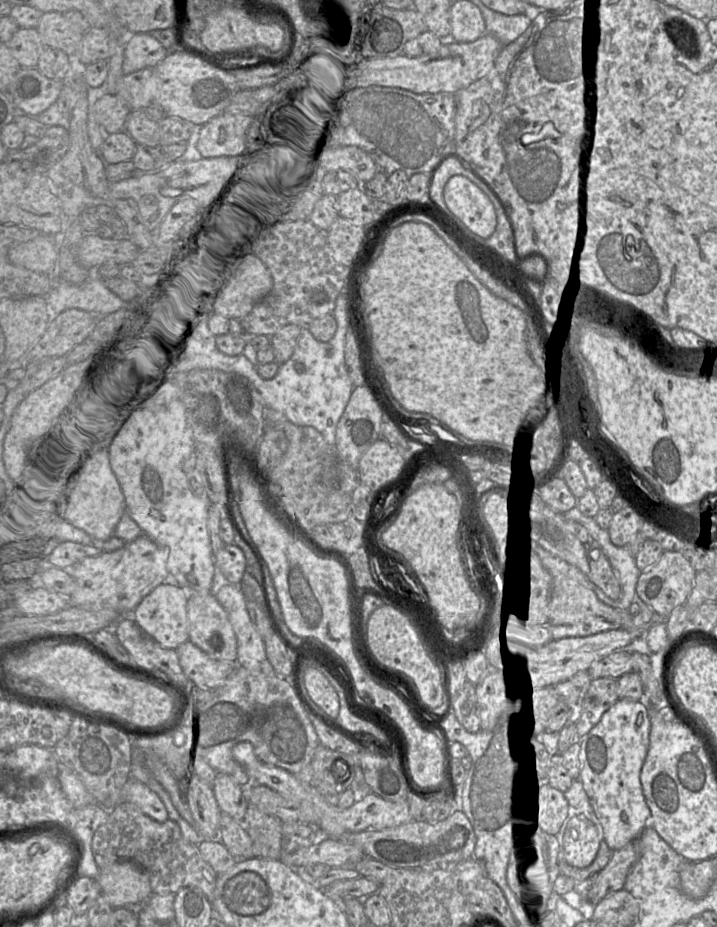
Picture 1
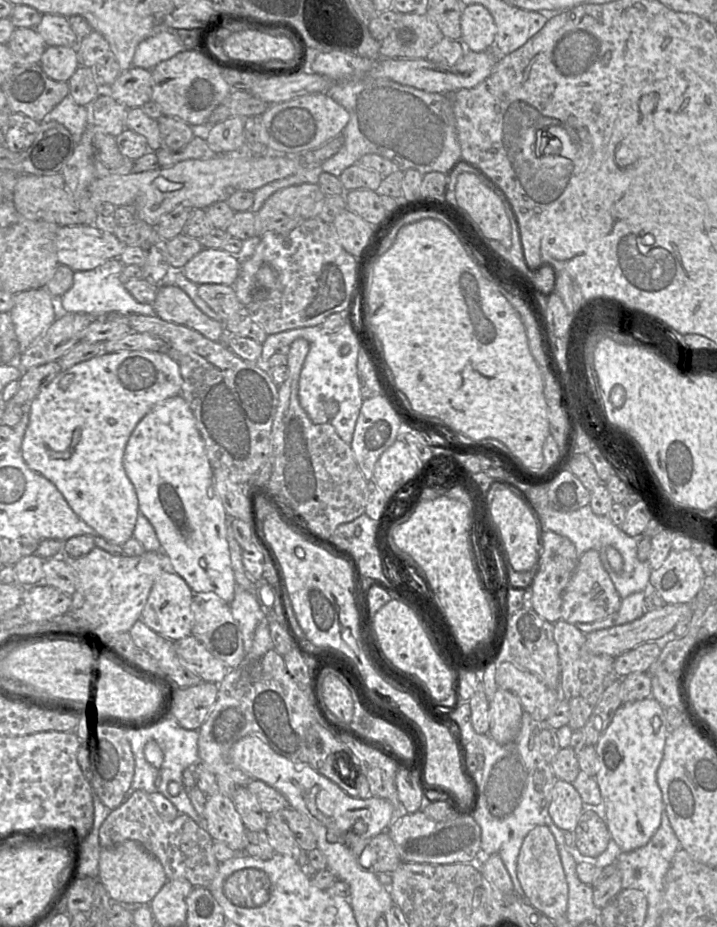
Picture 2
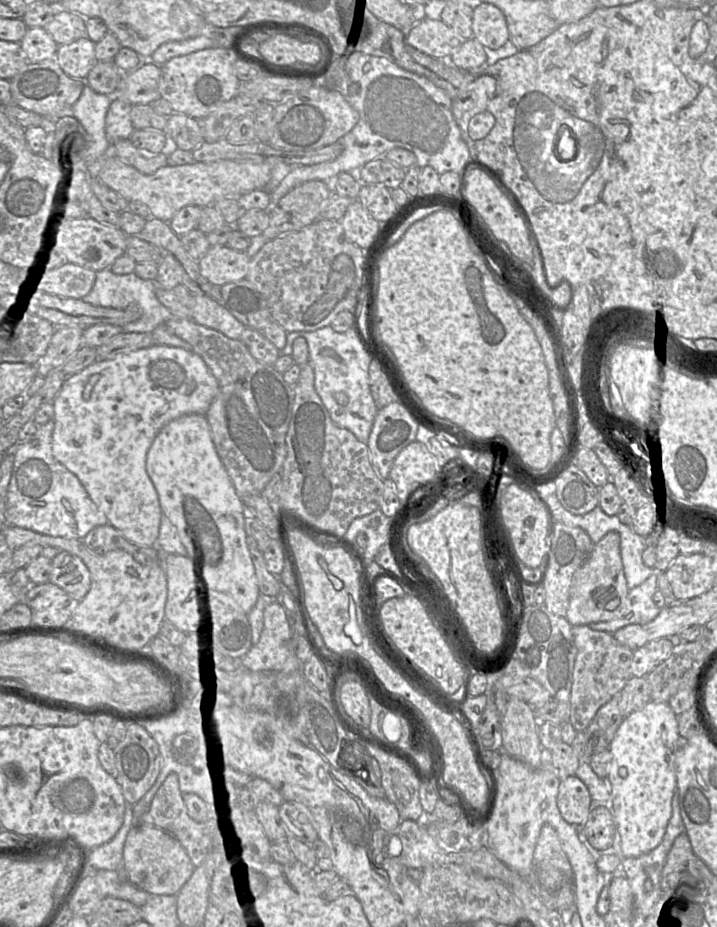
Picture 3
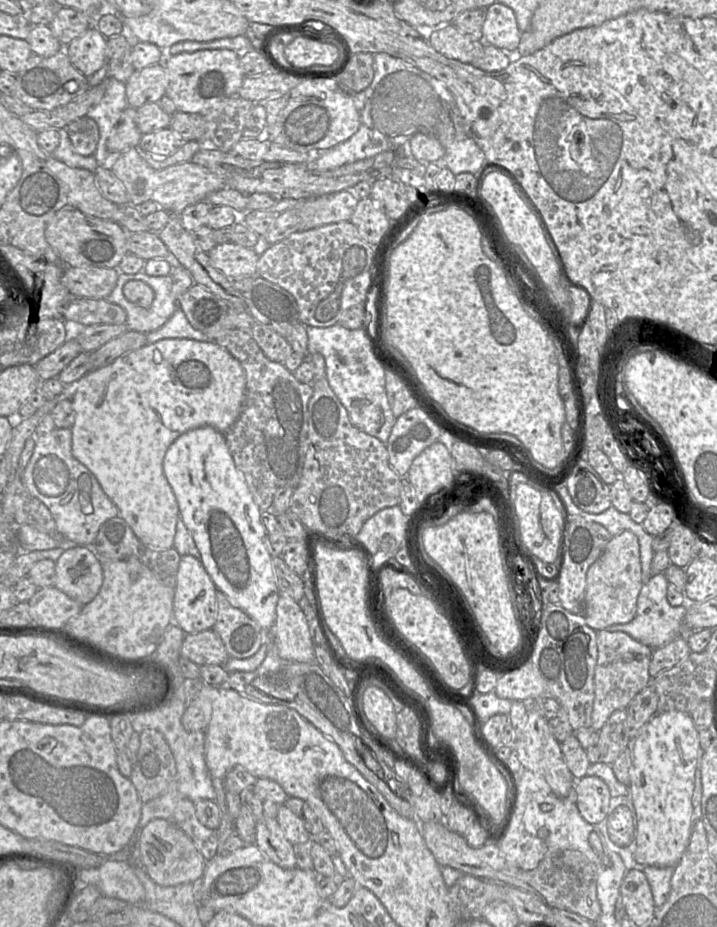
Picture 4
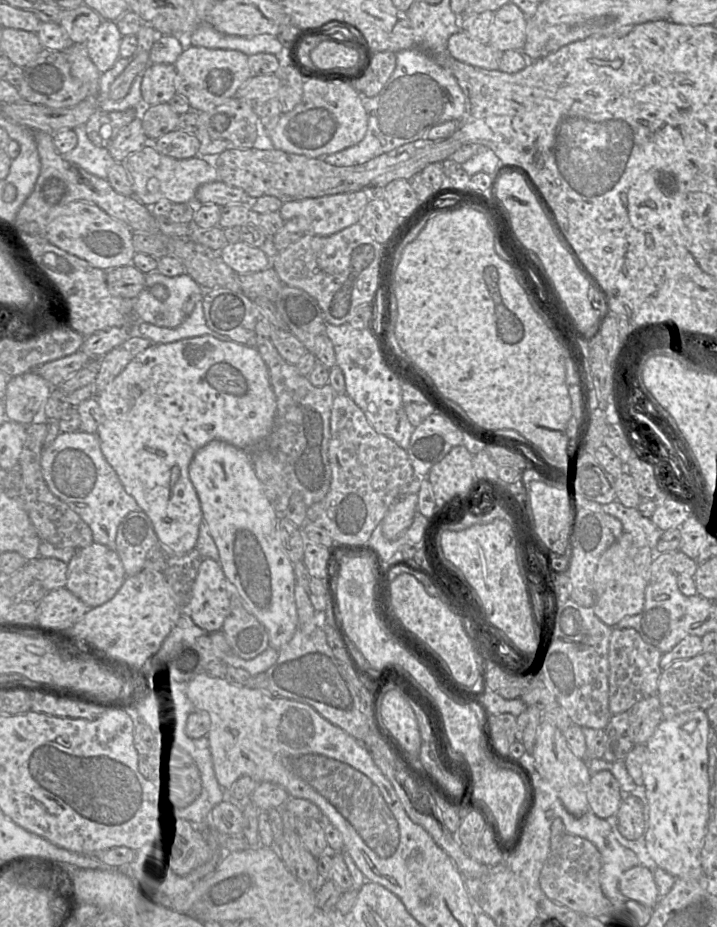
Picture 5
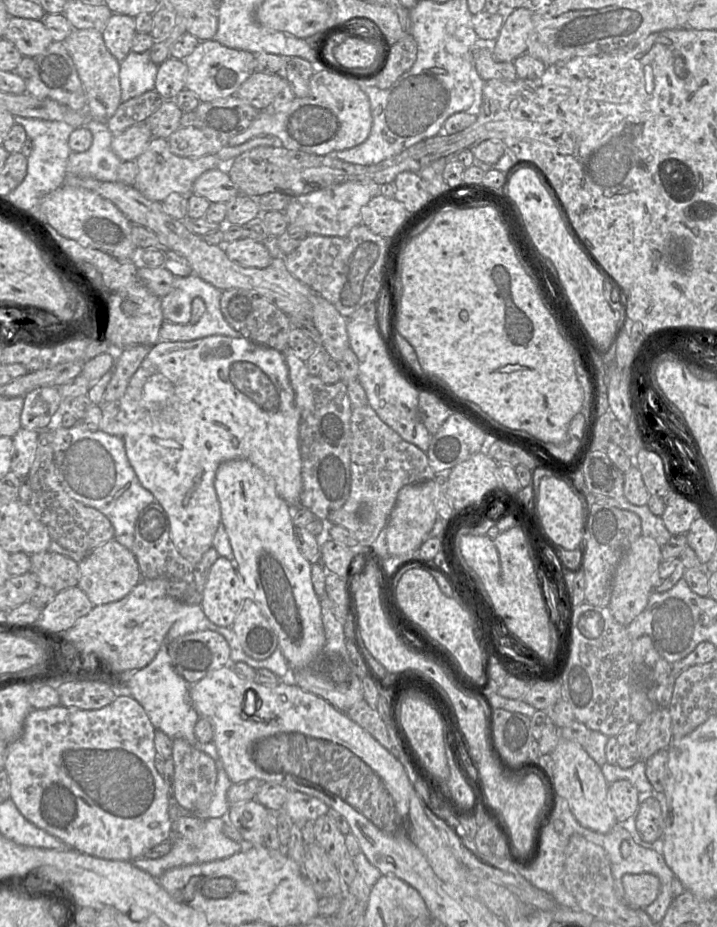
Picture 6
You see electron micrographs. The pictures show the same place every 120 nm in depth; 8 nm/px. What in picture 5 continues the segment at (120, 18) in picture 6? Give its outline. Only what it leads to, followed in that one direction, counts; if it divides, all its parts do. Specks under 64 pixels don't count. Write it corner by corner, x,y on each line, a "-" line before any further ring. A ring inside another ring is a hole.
103,20
85,42
90,59
101,73
110,69
120,57
122,37
115,21

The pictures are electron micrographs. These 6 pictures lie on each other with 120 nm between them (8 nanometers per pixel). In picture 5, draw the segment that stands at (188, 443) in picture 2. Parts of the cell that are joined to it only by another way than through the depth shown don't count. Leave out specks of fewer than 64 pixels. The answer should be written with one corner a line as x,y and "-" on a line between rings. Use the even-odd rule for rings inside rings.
213,440
195,453
189,465
189,478
200,502
203,522
208,526
217,546
218,562
224,574
236,587
245,609
266,628
270,646
281,648
292,639
299,628
293,563
283,550
278,536
277,520
280,514
265,496
248,451
224,441

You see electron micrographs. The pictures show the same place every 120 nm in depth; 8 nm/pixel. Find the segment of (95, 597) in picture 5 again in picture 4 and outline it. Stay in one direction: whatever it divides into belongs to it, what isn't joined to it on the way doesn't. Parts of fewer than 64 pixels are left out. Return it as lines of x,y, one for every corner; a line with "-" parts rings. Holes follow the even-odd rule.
85,546
70,547
55,562
54,586
81,606
96,597
102,583
102,566

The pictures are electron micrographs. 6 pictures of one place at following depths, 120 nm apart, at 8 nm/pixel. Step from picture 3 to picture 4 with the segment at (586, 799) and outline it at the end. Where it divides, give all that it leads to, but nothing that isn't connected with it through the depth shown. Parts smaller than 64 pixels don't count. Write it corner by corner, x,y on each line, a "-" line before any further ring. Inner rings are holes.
588,776
575,781
574,801
582,818
597,825
608,812
611,794
607,784
597,776

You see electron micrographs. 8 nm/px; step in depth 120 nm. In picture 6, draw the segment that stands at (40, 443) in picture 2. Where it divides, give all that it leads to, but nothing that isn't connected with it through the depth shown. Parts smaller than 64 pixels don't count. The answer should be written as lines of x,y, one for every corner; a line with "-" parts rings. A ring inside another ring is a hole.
214,335
187,342
159,340
151,346
149,353
130,379
124,395
116,400
120,407
118,419
125,425
125,434
122,439
128,461
141,485
153,494
155,501
167,513
171,540
176,549
191,562
199,562
204,553
212,547
214,535
221,525
221,511
214,488
214,479
217,469
222,463
236,459
248,460
273,478
278,494
291,508
299,506
303,489
302,460
298,441
300,413
294,398
288,368
281,352
253,343
243,337
231,338
224,335

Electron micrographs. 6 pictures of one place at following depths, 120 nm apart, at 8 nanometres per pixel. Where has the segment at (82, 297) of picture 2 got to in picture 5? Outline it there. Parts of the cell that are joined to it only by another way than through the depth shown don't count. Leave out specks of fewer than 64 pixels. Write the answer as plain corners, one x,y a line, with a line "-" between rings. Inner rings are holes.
157,271
145,274
145,286
161,285
167,291
166,299
158,299
144,289
133,298
133,310
138,321
159,327
175,328
188,315
184,306
188,301
202,301
205,290
195,280
184,273
168,277

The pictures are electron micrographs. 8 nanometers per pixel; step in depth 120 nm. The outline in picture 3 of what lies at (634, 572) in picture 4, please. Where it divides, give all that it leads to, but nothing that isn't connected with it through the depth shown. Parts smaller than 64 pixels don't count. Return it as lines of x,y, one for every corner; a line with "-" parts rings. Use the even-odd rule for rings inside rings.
609,532
594,544
590,556
573,576
566,619
572,626
617,619
621,616
628,593
621,559
620,535

